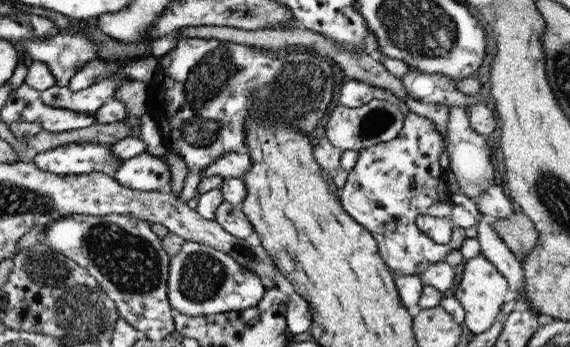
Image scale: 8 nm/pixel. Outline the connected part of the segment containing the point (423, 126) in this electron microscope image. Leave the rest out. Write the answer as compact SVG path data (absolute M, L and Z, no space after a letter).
M348 79L341 87L339 102L347 107L361 107L372 99L383 99L387 103L396 105L404 115L404 126L399 135L387 141L385 145L369 147L358 151L357 162L348 171L348 178L345 185L339 190L340 202L344 211L357 223L360 223L378 243L380 256L384 259L387 267L393 275L422 275L425 270L436 261L444 261L449 251L459 250L462 243L468 238L465 235L465 228L454 227L450 232L450 240L446 244L439 244L433 241L426 233L421 232L415 225L418 215L430 215L436 218L449 218L452 208L452 198L447 190L447 170L442 169L440 164L442 150L442 135L436 130L435 124L423 115L413 113L404 100L397 97L389 90L379 89L371 85Z

